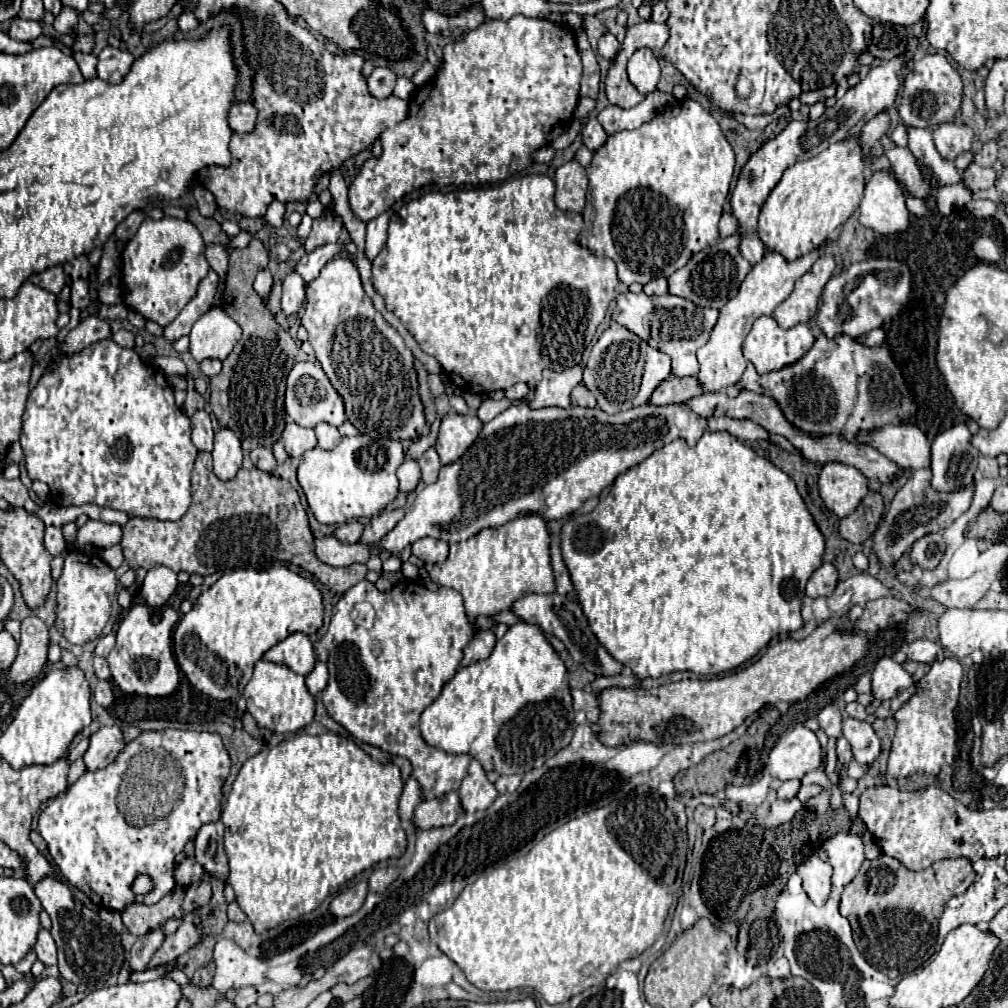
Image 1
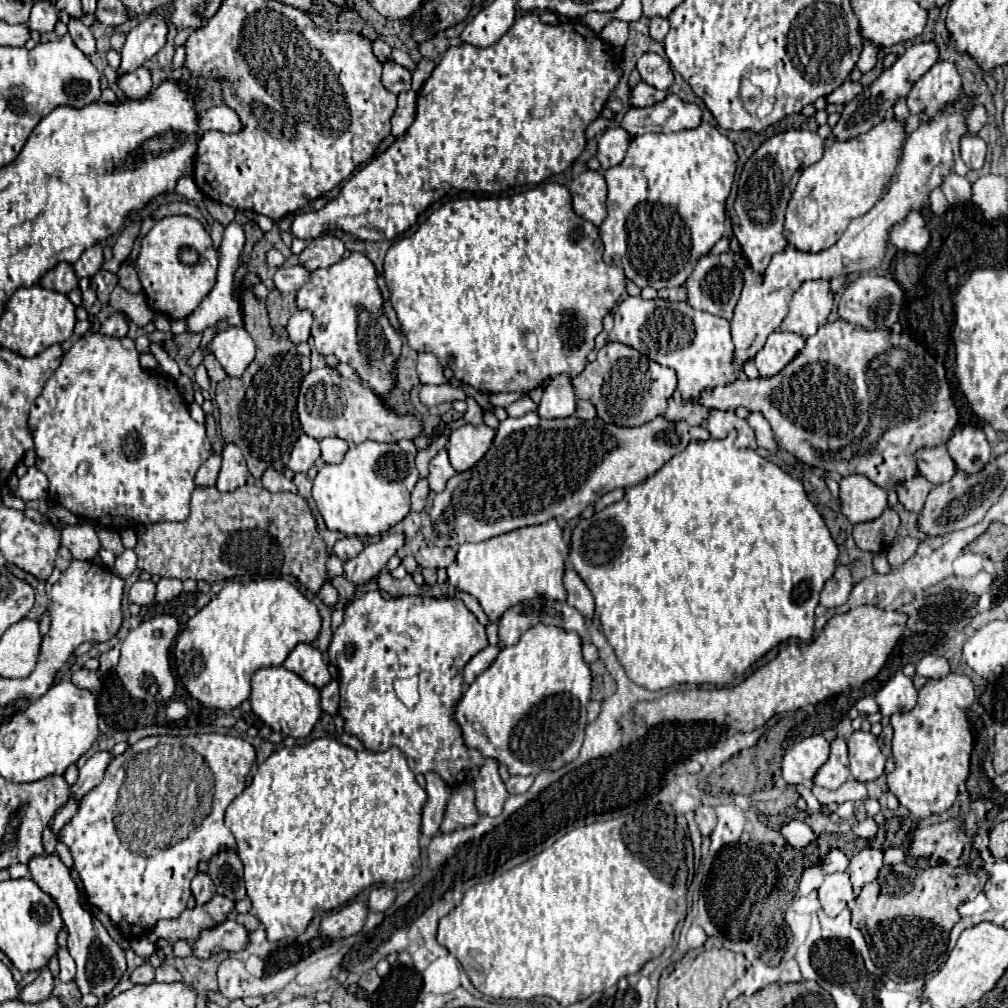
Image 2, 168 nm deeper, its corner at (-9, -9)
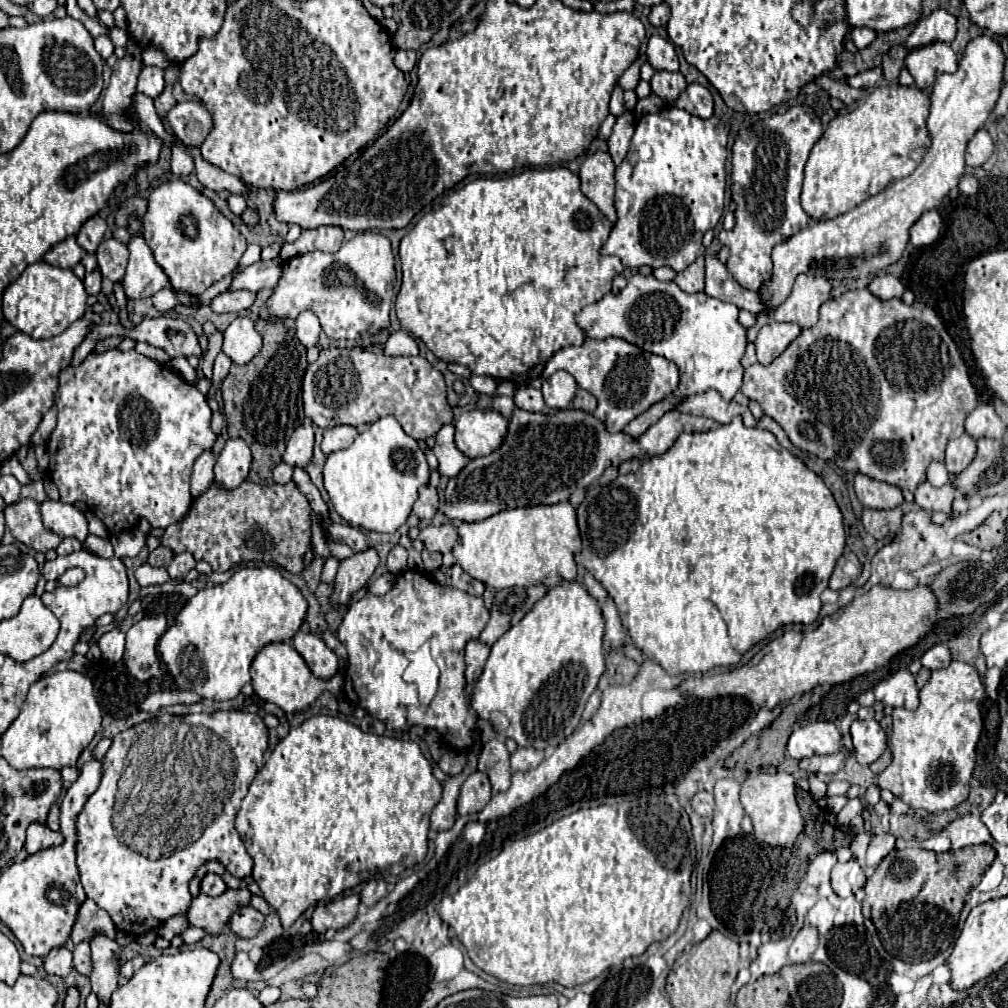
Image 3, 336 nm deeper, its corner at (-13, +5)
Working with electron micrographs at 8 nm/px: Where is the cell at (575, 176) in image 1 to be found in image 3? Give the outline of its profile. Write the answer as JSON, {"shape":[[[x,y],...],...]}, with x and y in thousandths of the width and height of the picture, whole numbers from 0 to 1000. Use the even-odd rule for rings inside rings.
{"shape":[[[592,150],[584,154],[574,170],[576,189],[582,193],[594,209],[606,219],[612,219],[608,193],[610,193],[610,162],[600,150]]]}

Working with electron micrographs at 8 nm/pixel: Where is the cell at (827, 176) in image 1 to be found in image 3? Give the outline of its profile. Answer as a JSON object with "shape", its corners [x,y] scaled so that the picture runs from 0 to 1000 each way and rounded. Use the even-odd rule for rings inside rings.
{"shape":[[[870,84],[866,90],[854,90],[854,94],[852,106],[822,122],[799,164],[795,203],[811,219],[830,215],[878,188],[882,180],[906,172],[924,144],[920,130],[924,98],[918,88]]]}

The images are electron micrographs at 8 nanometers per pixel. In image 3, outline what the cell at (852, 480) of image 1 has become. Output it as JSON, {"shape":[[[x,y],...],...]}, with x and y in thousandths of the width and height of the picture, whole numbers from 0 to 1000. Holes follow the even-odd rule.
{"shape":[[[854,469],[848,471],[848,489],[854,501],[862,505],[886,505],[896,499],[894,485],[876,477],[866,477]]]}

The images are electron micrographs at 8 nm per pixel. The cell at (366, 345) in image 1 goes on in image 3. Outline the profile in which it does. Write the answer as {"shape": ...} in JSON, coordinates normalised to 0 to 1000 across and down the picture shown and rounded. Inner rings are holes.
{"shape":[[[354,231],[350,237],[342,239],[334,251],[309,249],[309,251],[301,251],[301,253],[295,253],[291,257],[281,259],[281,271],[279,271],[279,275],[277,275],[273,287],[271,287],[271,293],[265,297],[265,309],[273,316],[295,316],[295,313],[299,309],[311,309],[316,314],[318,324],[324,330],[324,334],[354,336],[354,334],[360,334],[360,332],[372,332],[376,326],[380,326],[380,324],[386,322],[386,307],[388,307],[388,297],[392,293],[392,287],[390,287],[392,285],[392,275],[394,275],[394,271],[392,271],[392,255],[390,255],[390,249],[388,249],[388,239],[382,233],[378,233],[378,231]]]}

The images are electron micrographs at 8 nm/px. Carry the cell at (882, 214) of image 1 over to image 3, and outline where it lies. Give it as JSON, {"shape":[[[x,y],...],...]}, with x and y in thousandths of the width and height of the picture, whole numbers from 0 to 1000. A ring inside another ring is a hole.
{"shape":[[[922,209],[918,211],[910,223],[906,223],[904,227],[904,241],[908,245],[922,245],[926,243],[930,237],[932,237],[932,231],[934,231],[934,213],[930,209]]]}

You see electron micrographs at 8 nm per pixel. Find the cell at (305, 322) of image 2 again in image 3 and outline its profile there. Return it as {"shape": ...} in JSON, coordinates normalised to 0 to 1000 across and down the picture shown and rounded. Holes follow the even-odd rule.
{"shape":[[[301,309],[295,316],[293,316],[293,328],[295,328],[295,336],[303,342],[303,344],[311,344],[316,338],[316,330],[318,330],[318,322],[313,311],[309,309]]]}

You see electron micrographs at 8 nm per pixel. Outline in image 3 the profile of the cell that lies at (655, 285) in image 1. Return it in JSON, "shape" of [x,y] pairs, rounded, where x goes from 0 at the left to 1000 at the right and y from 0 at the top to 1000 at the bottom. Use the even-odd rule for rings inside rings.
{"shape":[[[693,253],[680,269],[672,271],[670,281],[682,291],[693,291],[699,287],[699,255]]]}

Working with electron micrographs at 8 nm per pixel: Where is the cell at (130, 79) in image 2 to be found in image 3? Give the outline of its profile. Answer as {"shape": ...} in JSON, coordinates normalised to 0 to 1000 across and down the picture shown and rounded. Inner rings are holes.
{"shape":[[[142,66],[138,72],[138,82],[136,82],[136,90],[154,98],[162,92],[164,80],[162,80],[162,68],[158,66]]]}

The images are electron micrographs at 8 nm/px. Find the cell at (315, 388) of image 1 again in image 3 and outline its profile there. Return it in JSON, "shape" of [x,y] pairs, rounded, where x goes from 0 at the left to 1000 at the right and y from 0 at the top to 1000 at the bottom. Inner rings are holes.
{"shape":[[[378,340],[366,342],[364,346],[318,346],[316,356],[305,364],[299,386],[303,414],[318,426],[332,422],[354,424],[360,420],[370,420],[382,412],[390,412],[410,436],[426,436],[441,420],[449,418],[439,372],[416,352],[384,354]]]}

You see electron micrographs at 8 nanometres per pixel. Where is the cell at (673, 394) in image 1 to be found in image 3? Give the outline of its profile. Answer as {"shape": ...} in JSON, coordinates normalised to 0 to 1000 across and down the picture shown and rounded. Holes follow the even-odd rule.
{"shape":[[[862,287],[840,289],[840,291],[836,291],[830,297],[818,299],[814,303],[814,307],[813,307],[811,322],[805,324],[805,326],[797,326],[795,332],[765,362],[757,364],[755,360],[749,360],[749,362],[739,366],[735,388],[741,390],[741,394],[747,392],[747,396],[755,402],[757,410],[767,414],[777,424],[777,428],[781,430],[783,438],[791,445],[807,449],[807,451],[811,451],[814,455],[822,455],[832,465],[836,465],[838,469],[854,469],[854,471],[860,471],[864,475],[878,477],[878,479],[890,481],[892,485],[902,485],[902,487],[908,487],[910,481],[920,475],[922,459],[938,457],[939,438],[945,436],[945,434],[953,434],[957,430],[957,424],[955,424],[957,414],[971,402],[969,388],[967,388],[967,384],[963,380],[963,374],[961,374],[961,366],[959,366],[959,362],[957,362],[957,358],[955,358],[955,354],[951,350],[949,340],[939,330],[939,326],[936,322],[936,316],[930,313],[930,309],[920,305],[916,299],[906,299],[904,303],[896,301],[894,297],[876,299],[870,293],[866,293]]]}

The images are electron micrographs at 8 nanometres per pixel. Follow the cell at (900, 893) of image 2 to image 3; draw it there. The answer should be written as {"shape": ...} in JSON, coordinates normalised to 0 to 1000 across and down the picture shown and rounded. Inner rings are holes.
{"shape":[[[965,838],[939,846],[926,846],[916,842],[884,844],[872,856],[866,870],[862,870],[858,878],[858,894],[864,900],[864,912],[870,920],[872,932],[880,941],[880,945],[900,955],[912,955],[912,953],[922,953],[934,943],[938,943],[947,934],[949,912],[957,898],[957,890],[961,888],[965,878],[971,878],[975,866],[985,856],[985,852],[987,852],[987,842],[983,838]]]}

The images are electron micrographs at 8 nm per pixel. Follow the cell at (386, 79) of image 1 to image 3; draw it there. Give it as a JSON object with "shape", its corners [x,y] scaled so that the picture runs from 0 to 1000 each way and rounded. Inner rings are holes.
{"shape":[[[406,49],[406,51],[394,51],[394,55],[392,55],[392,64],[400,70],[400,72],[406,72],[410,66],[412,66],[412,63],[414,63],[414,51],[410,51],[410,49]]]}

